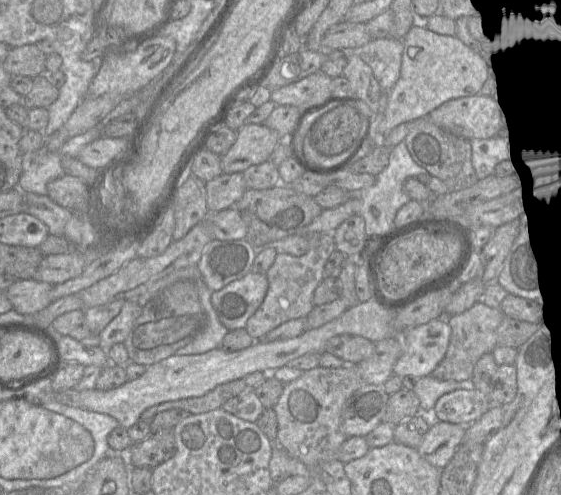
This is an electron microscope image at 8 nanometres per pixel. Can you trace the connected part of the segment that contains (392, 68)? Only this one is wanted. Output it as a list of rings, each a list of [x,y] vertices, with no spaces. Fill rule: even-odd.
[[[388,36],[371,39],[356,52],[370,66],[381,88],[390,91],[401,74],[403,50],[403,40]]]

